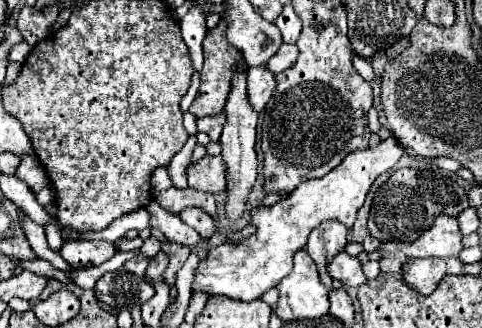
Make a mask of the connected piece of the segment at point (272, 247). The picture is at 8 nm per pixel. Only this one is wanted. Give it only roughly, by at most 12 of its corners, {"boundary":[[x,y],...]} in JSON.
{"boundary":[[404,149],[352,151],[252,209],[256,233],[212,247],[192,291],[246,303],[292,271],[314,227],[354,225]]}

